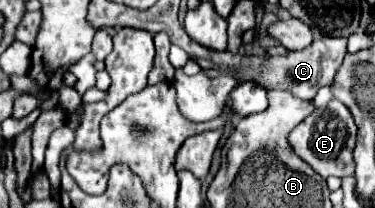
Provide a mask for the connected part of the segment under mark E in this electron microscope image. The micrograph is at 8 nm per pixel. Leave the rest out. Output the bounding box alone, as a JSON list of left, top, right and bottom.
[288,99,356,179]

